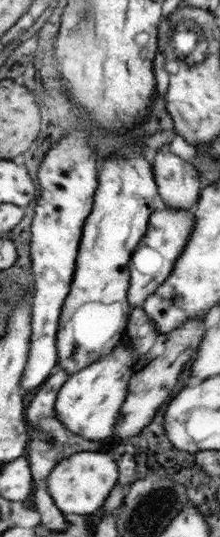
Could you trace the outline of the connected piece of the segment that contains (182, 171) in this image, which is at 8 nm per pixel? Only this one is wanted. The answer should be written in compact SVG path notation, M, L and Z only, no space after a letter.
M169 144L163 145L150 163L160 189L160 204L189 211L190 206L200 197L200 179L193 164L174 155L169 149Z

